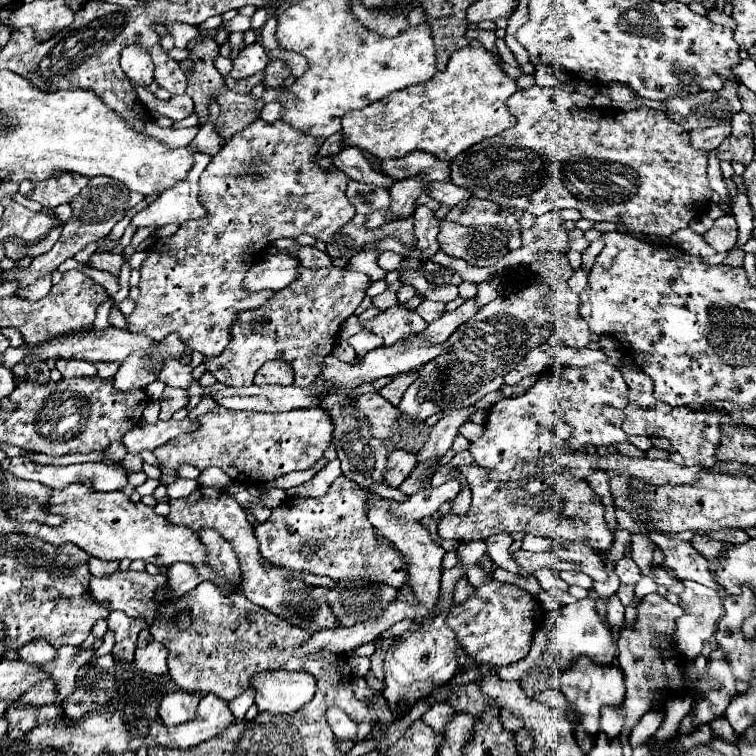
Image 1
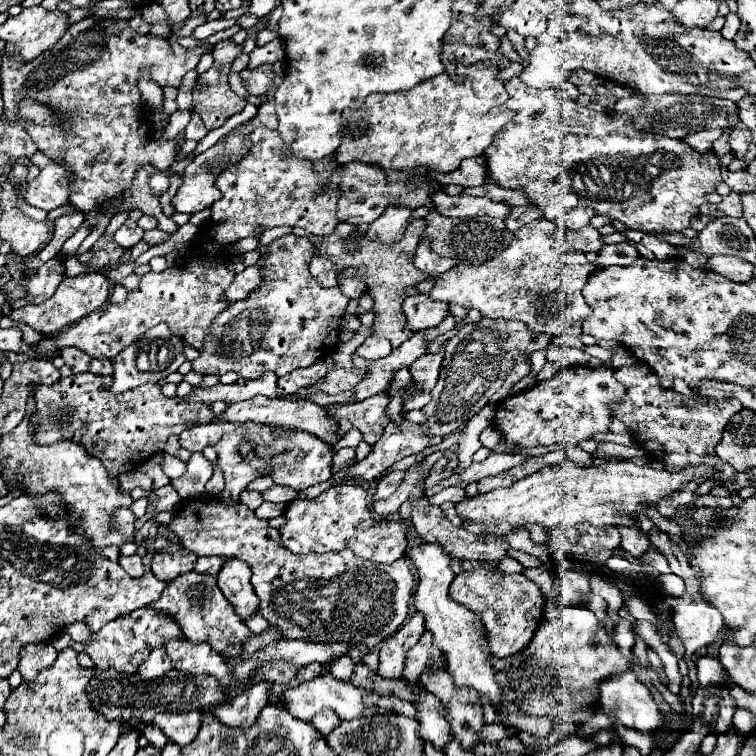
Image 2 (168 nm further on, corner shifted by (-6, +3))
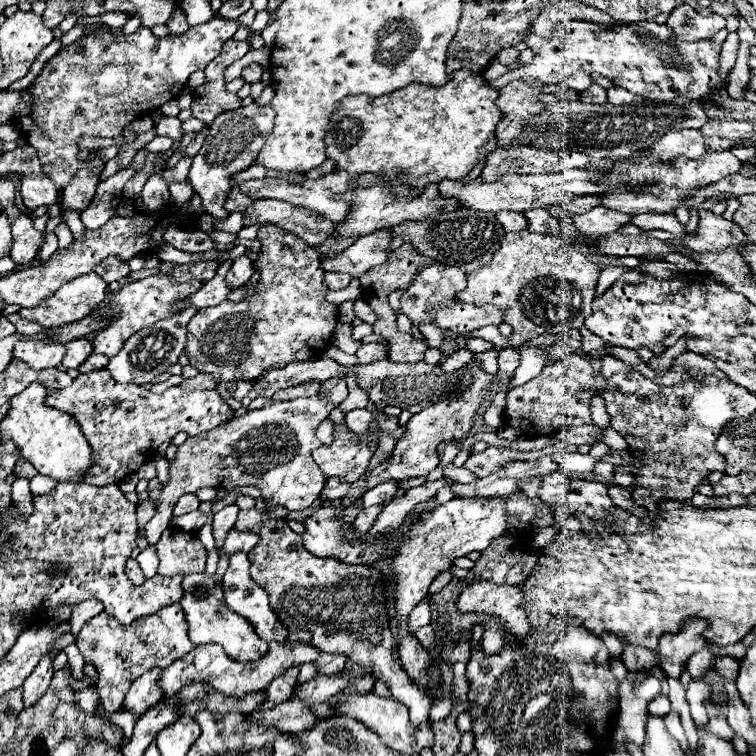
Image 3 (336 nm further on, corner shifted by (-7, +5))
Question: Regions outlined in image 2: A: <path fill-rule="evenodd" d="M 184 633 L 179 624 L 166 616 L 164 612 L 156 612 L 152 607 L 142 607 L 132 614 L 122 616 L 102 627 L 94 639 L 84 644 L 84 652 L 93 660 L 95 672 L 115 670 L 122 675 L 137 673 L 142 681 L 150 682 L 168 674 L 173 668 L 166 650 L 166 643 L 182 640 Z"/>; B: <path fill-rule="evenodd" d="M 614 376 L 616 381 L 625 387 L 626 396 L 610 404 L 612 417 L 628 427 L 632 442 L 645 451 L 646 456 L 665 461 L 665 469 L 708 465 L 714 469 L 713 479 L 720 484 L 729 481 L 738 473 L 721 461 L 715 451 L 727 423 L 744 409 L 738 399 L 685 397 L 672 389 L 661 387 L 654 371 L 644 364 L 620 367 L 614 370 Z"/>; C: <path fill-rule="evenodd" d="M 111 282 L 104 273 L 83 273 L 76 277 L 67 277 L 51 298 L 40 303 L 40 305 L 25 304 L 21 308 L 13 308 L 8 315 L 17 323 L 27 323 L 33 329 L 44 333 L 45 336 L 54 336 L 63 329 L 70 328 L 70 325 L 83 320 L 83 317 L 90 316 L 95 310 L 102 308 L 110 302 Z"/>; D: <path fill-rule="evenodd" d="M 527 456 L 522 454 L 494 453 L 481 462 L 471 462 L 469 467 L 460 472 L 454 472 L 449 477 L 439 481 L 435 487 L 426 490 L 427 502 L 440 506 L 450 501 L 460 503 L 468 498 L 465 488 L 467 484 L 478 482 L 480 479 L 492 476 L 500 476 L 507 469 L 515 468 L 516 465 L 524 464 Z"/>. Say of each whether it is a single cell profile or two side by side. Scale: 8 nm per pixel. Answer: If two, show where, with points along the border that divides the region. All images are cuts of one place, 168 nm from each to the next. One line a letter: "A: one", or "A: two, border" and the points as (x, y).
A: two, border (165, 646), (156, 646), (142, 661), (136, 670), (137, 672)
B: one
C: one
D: two, border (463, 488), (457, 485), (446, 486), (428, 497)

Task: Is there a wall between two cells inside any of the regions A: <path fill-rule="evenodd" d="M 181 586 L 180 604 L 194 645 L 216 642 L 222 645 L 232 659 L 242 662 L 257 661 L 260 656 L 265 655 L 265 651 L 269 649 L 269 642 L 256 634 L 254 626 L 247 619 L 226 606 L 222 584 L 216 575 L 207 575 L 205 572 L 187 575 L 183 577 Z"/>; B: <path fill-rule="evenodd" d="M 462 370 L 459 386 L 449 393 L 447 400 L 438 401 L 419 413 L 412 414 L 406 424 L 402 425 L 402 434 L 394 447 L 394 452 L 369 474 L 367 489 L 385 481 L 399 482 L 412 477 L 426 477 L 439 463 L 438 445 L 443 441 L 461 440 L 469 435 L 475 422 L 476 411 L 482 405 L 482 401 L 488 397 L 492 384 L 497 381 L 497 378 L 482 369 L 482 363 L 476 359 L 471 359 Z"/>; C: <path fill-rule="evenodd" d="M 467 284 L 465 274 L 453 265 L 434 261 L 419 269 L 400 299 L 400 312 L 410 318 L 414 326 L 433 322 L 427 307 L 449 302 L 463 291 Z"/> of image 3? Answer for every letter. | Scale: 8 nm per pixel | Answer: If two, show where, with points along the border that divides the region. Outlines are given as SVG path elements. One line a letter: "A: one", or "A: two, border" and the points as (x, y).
A: one
B: one
C: one

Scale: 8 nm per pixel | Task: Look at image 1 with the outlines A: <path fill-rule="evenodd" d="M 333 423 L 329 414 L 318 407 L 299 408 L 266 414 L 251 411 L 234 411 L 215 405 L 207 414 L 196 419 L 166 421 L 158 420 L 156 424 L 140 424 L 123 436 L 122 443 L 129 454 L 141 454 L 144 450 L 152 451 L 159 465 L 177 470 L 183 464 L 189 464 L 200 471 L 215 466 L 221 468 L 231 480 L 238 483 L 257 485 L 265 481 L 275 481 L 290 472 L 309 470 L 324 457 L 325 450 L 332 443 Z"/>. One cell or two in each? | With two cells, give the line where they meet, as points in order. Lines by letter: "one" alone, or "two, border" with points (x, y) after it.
A: two, border (196, 419), (197, 426), (195, 429), (176, 435), (151, 450)

